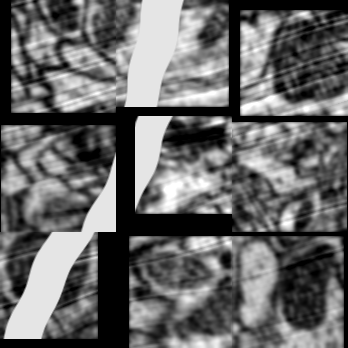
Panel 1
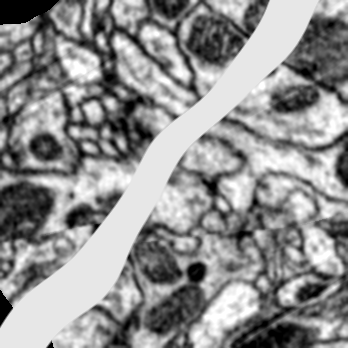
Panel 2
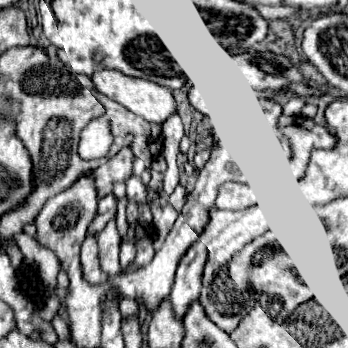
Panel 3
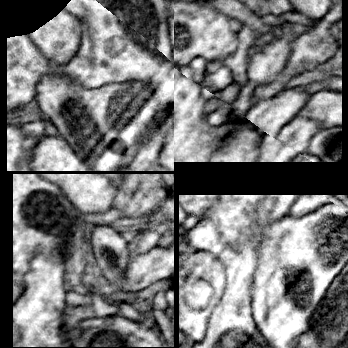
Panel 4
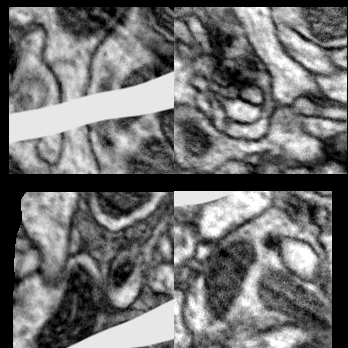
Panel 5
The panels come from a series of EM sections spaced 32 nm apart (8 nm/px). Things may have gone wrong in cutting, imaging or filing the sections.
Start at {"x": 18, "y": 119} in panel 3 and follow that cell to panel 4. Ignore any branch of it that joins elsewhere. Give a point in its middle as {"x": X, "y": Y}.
{"x": 101, "y": 125}

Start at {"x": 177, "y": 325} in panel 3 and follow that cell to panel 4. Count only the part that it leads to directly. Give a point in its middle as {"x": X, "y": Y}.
{"x": 334, "y": 107}

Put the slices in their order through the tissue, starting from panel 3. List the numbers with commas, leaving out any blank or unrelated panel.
3, 5, 1, 2, 4

